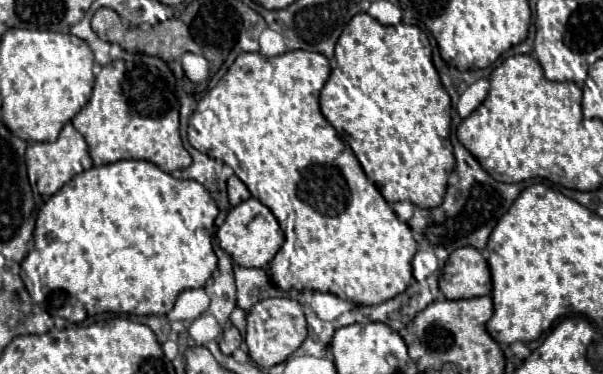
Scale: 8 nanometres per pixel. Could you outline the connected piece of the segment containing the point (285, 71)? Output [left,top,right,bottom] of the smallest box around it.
[189,50,417,304]

